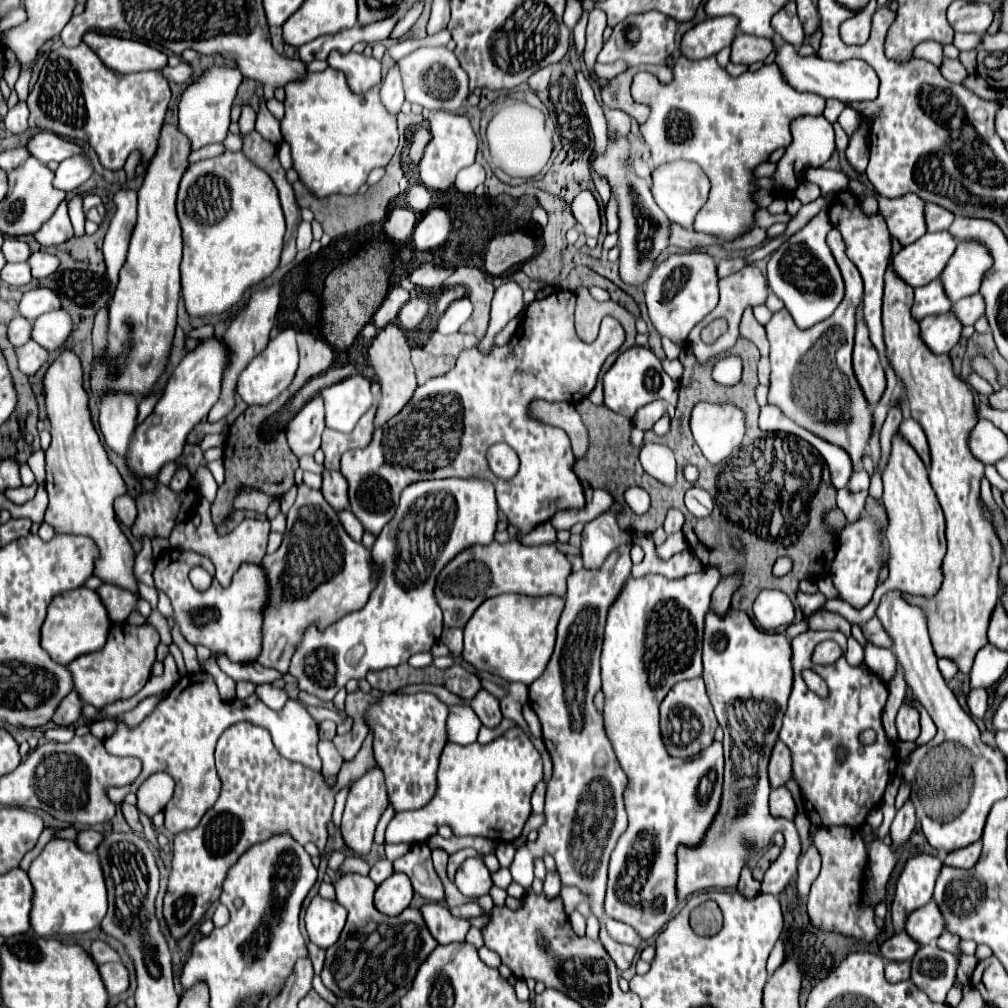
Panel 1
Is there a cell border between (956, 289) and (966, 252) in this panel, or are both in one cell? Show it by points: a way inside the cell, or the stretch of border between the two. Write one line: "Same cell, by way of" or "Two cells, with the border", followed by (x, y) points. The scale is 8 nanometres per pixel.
Same cell, by way of (958, 289)

